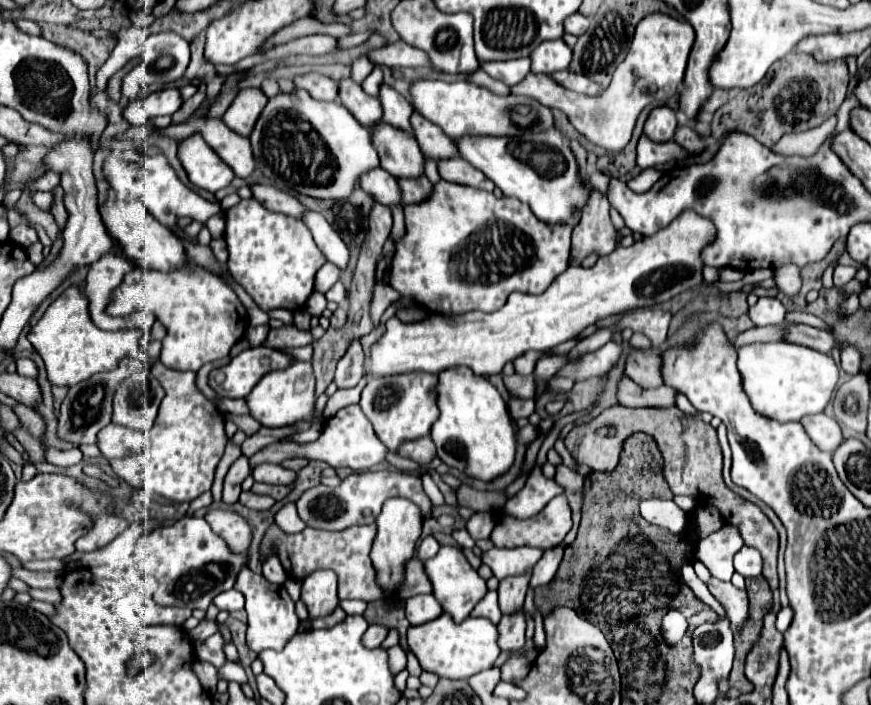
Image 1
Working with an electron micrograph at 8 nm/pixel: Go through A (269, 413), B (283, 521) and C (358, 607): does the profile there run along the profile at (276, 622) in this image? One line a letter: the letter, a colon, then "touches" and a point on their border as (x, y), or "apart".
A: apart
B: apart
C: apart

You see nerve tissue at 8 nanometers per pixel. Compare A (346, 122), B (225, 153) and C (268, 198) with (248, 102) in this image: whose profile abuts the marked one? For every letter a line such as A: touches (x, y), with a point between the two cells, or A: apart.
A: touches (258, 119)
B: touches (233, 130)
C: apart

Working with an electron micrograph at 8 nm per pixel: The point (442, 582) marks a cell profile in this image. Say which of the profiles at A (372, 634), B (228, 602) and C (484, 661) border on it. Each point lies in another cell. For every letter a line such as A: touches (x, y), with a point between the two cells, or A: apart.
A: apart
B: apart
C: touches (453, 617)

